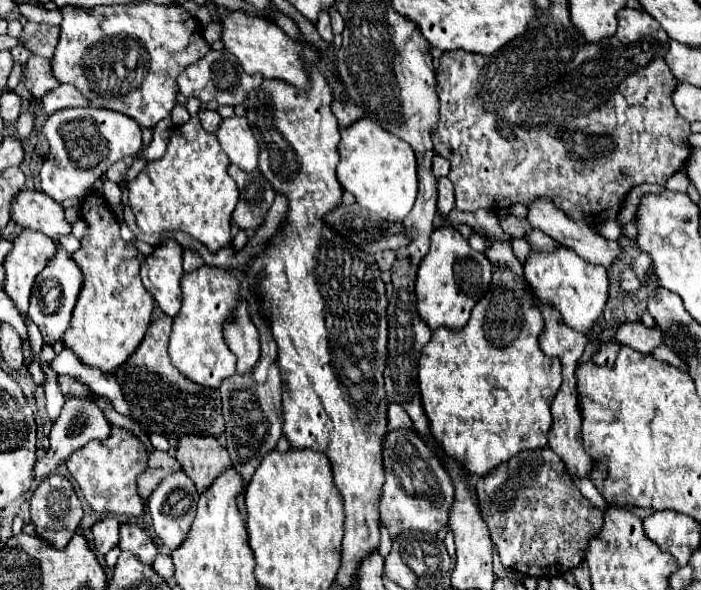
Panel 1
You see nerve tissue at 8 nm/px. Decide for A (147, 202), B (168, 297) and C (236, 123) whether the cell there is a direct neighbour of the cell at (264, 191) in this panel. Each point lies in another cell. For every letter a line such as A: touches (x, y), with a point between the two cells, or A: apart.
A: touches (238, 193)
B: apart
C: touches (241, 168)

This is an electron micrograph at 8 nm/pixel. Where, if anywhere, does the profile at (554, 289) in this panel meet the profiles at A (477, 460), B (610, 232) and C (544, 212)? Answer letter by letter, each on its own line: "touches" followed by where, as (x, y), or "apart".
A: touches (529, 286)
B: apart
C: touches (584, 258)

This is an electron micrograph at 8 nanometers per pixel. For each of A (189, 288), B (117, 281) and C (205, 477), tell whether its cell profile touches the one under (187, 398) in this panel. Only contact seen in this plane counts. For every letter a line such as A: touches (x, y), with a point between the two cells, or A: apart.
A: touches (178, 368)
B: touches (134, 350)
C: touches (195, 434)

